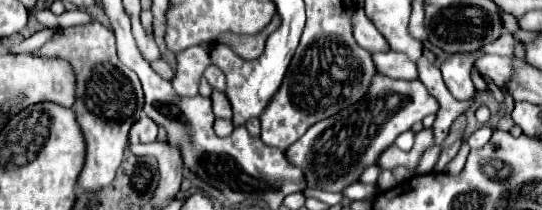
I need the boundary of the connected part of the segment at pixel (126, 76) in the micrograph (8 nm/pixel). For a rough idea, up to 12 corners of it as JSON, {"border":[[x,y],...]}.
{"border":[[97,21],[61,29],[37,55],[77,73],[87,143],[79,187],[115,179],[145,99]]}

